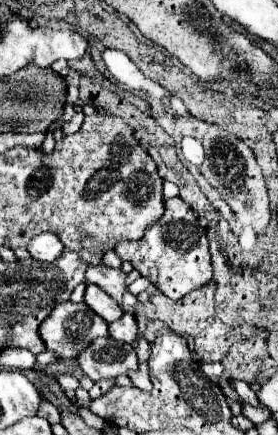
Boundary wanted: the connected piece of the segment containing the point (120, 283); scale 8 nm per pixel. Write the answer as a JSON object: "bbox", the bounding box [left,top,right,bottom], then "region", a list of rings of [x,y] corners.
{"bbox":[85,263,127,303],"region":[[[99,263],[95,267],[89,267],[87,273],[85,273],[85,281],[101,287],[109,297],[113,297],[119,303],[121,303],[121,293],[127,289],[125,273],[121,269],[107,267],[103,263]]]}

